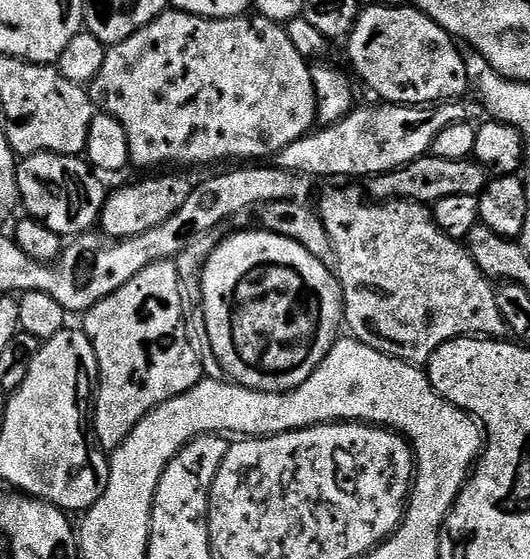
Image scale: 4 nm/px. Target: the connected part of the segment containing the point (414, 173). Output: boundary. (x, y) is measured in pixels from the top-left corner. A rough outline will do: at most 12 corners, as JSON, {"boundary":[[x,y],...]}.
{"boundary":[[419,157],[367,182],[369,198],[435,203],[479,197],[475,159]]}

